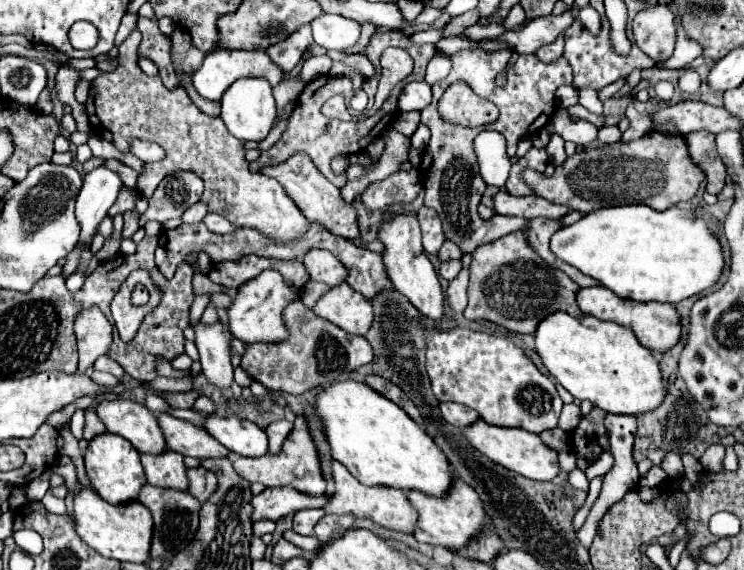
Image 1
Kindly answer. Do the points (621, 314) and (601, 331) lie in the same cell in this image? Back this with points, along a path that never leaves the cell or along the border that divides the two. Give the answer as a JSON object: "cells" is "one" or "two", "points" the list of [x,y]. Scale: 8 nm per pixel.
{"cells":"two","points":[[585,315],[628,327],[636,336],[638,342],[651,351]]}

